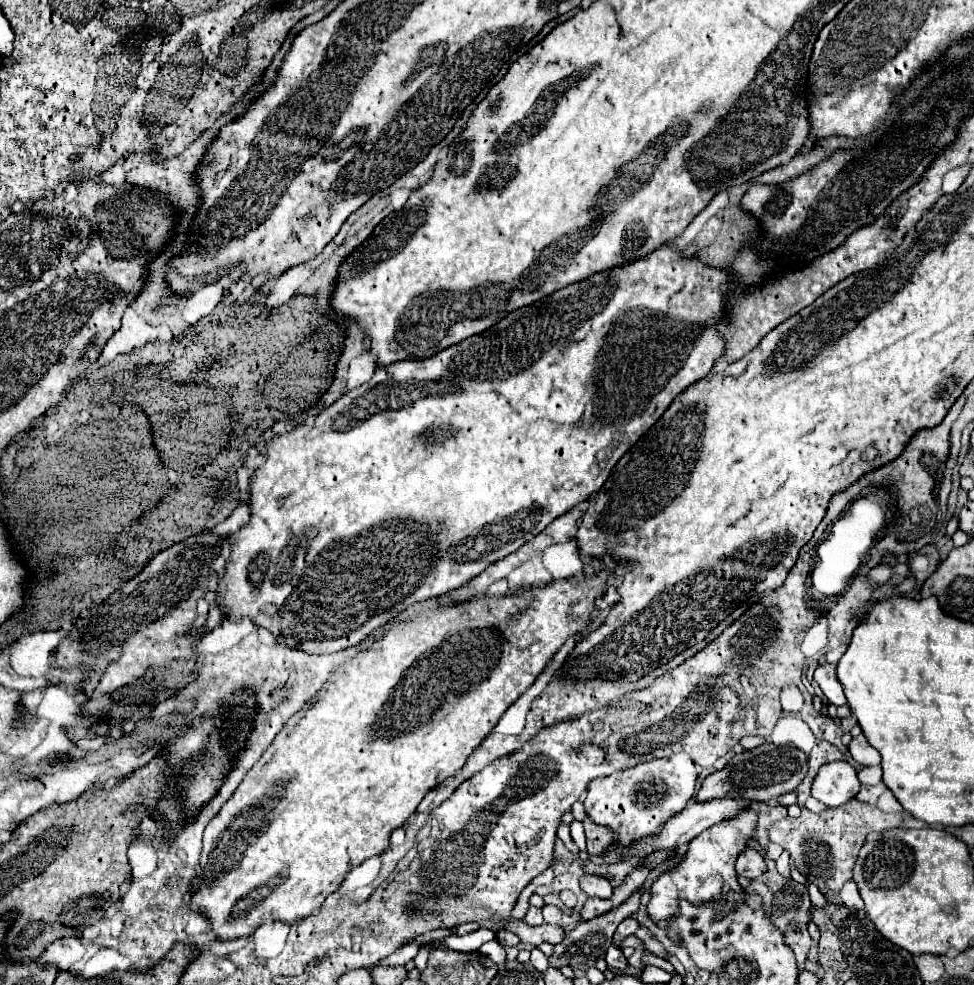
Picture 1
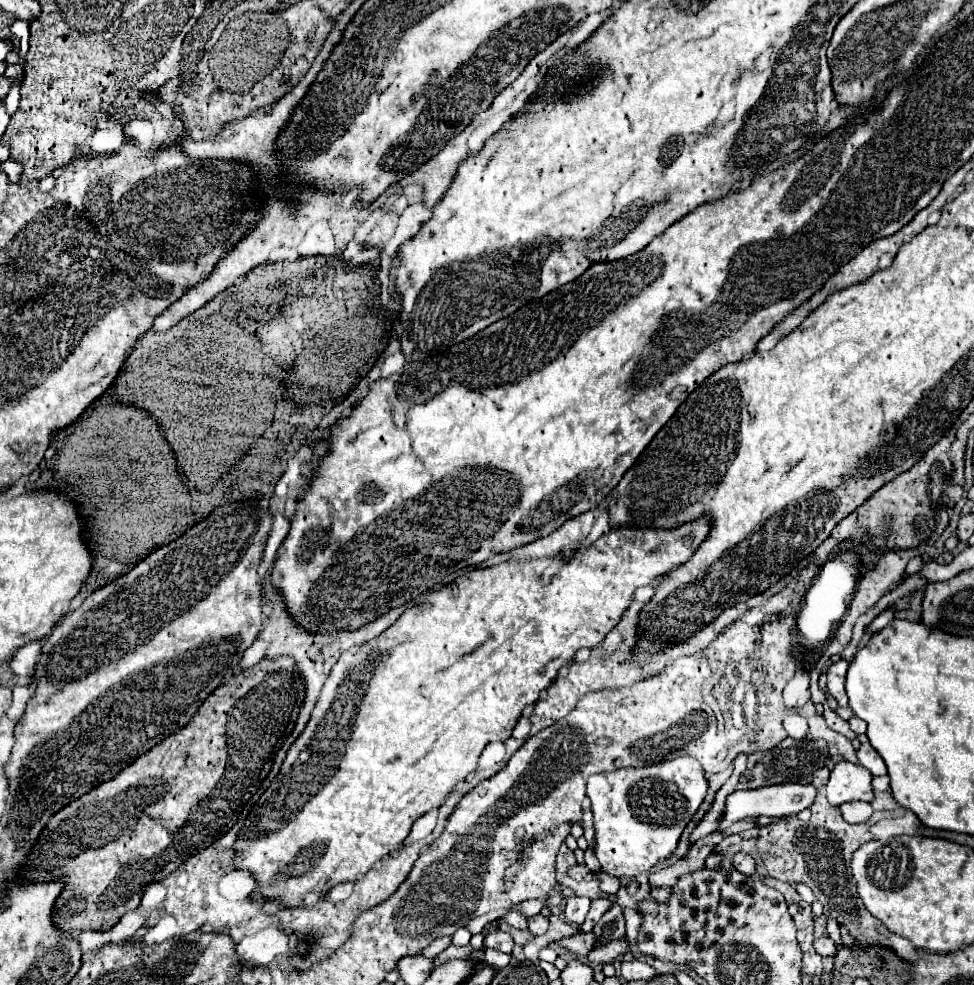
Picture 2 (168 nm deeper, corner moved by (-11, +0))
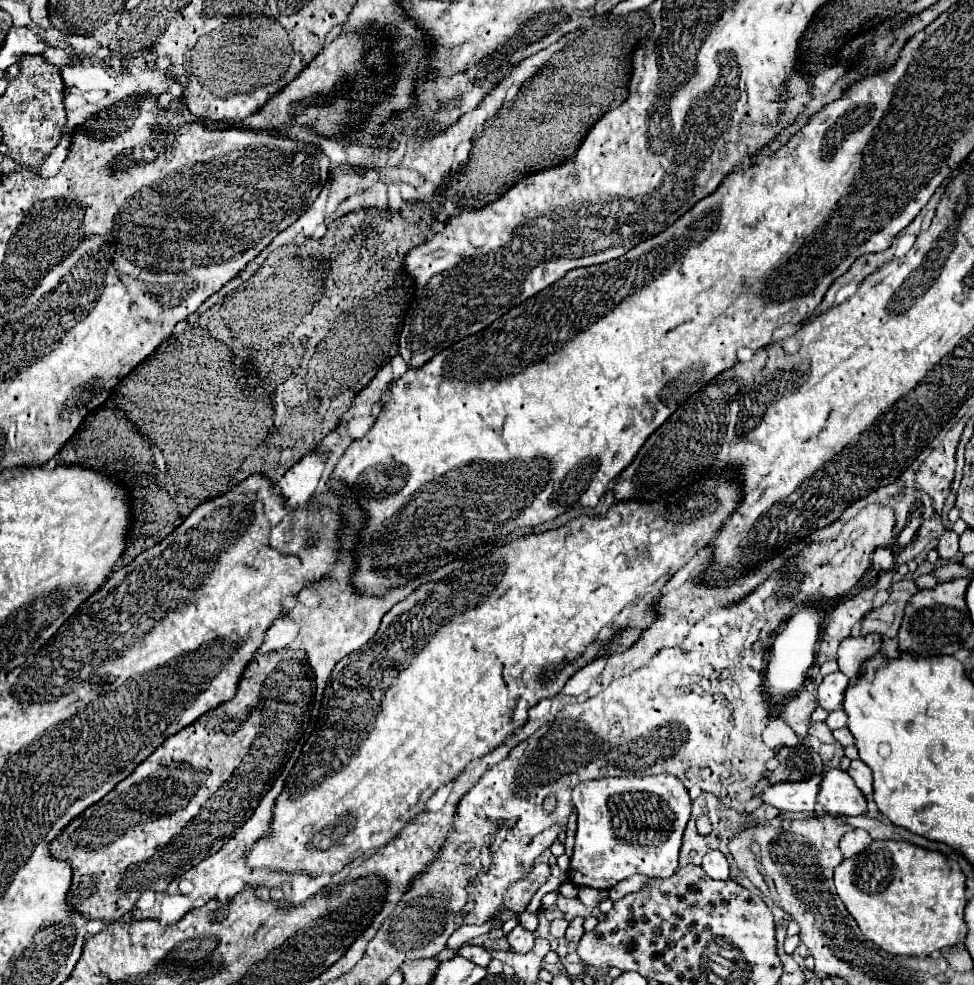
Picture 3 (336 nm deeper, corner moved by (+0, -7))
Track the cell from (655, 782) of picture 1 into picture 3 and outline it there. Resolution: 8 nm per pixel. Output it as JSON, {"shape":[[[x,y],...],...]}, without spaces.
{"shape":[[[675,775],[583,781],[573,789],[573,805],[579,821],[569,867],[571,883],[611,889],[635,873],[663,879],[675,873],[681,837],[691,817],[689,791]]]}

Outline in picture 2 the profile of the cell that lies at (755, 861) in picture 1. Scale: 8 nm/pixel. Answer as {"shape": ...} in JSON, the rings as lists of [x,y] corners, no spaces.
{"shape":[[[736,852],[736,854],[732,856],[732,866],[734,866],[738,872],[746,874],[746,876],[752,876],[752,874],[754,874],[754,860],[752,860],[752,856],[748,856],[748,854]]]}

